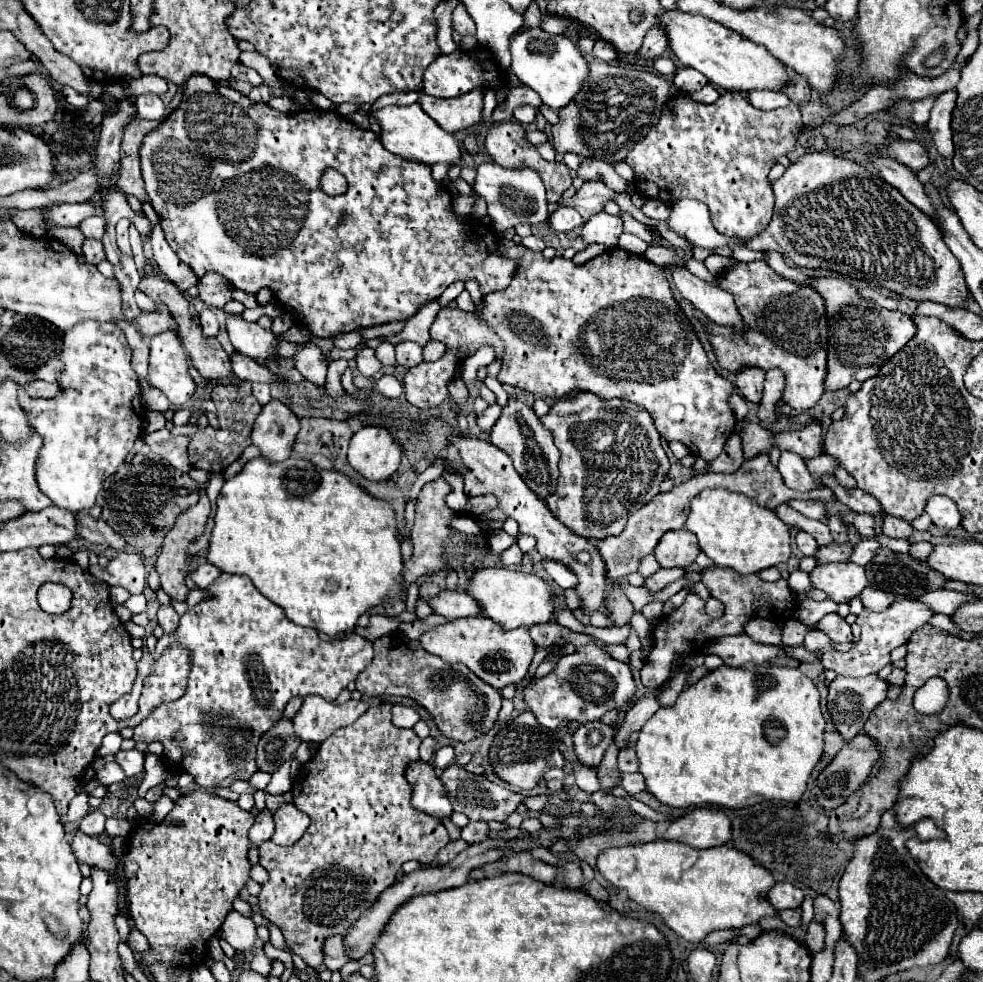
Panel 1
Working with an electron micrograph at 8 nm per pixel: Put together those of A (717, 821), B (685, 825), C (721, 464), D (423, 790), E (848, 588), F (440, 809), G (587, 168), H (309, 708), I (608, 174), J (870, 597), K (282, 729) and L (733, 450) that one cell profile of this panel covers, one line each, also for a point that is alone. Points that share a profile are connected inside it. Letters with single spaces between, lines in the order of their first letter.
A B
C L
D F
E
G I
H
J
K

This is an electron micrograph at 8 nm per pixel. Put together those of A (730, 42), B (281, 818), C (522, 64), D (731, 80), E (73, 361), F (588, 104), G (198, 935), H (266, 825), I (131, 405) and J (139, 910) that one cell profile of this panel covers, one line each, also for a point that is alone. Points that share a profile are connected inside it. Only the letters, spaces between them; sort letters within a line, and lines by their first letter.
A D
B
C
E I
F
G J
H

